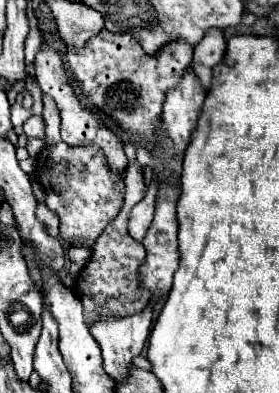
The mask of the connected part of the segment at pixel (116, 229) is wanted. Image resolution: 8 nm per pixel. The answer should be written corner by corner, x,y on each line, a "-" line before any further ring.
131,162
127,166
127,172
125,172
125,202
123,202
123,208
117,214
117,218
111,220
109,226
103,230
103,234
97,238
89,264
85,264
83,272
75,280
77,294
79,294
83,308
85,308
87,324
95,322
95,316
99,316
101,312
117,314
117,316
135,314
141,308
145,308
149,298
151,298
151,292
147,292
147,288
143,288
141,280
139,280
139,268
145,262
147,252
145,252
141,242
137,242
129,236
129,230
127,230
129,212
133,210
133,206
143,196
145,196
145,184
143,184
141,166
137,162

